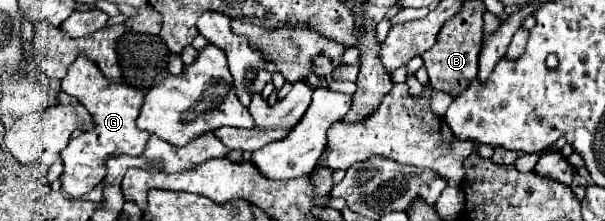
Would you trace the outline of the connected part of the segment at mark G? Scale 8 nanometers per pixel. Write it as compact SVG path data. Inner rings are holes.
M77 57L77 61L69 65L67 75L61 81L61 87L67 95L75 97L93 117L93 129L71 137L67 147L60 153L64 167L63 175L60 176L63 181L63 189L71 197L79 199L103 181L105 163L109 157L123 155L123 153L127 155L143 153L149 133L141 131L135 125L135 121L141 111L141 103L145 95L139 89L131 89L125 83L113 83L113 81L109 83L99 71L99 67L87 57Z

